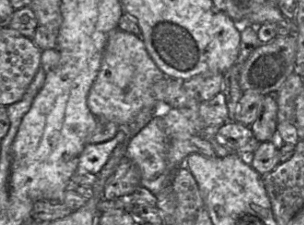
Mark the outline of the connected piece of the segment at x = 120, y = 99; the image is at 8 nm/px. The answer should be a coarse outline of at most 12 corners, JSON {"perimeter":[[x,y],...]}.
{"perimeter":[[115,29],[87,97],[126,125],[165,76],[141,37]]}

